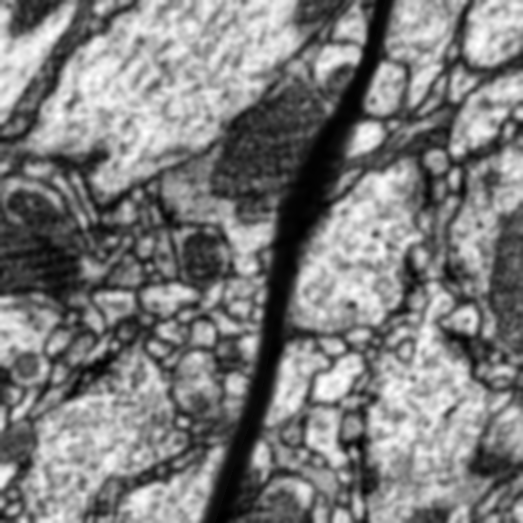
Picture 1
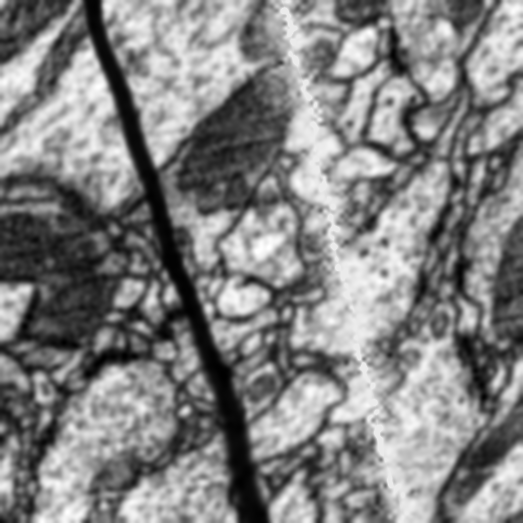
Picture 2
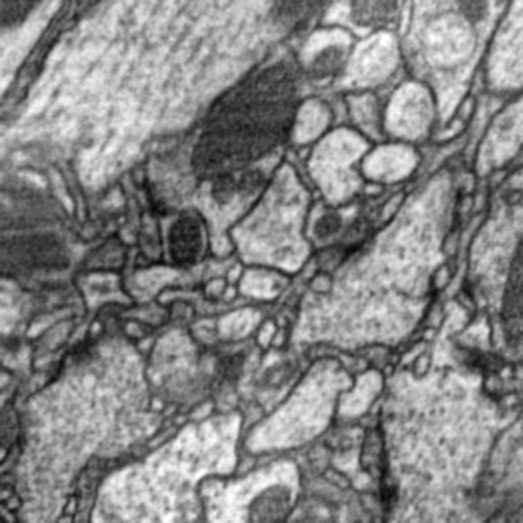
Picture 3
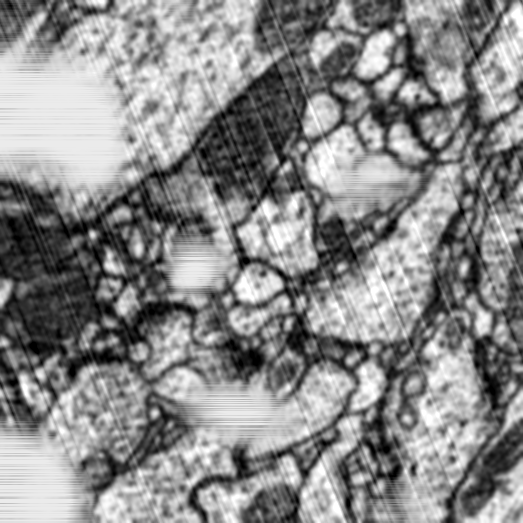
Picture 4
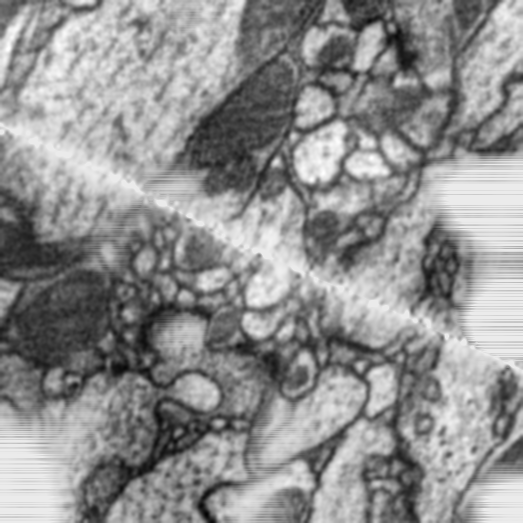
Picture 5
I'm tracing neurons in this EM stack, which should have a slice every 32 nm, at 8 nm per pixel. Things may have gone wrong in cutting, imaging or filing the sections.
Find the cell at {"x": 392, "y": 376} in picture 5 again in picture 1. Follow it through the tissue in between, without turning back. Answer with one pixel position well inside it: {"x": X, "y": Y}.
{"x": 329, "y": 387}

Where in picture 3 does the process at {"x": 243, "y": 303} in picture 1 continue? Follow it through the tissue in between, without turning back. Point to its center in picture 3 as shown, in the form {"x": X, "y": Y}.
{"x": 214, "y": 290}

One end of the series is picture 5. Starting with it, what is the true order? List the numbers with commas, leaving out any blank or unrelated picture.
5, 4, 2, 3, 1

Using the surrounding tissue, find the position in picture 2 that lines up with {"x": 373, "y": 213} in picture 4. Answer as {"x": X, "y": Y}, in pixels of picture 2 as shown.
{"x": 351, "y": 210}

